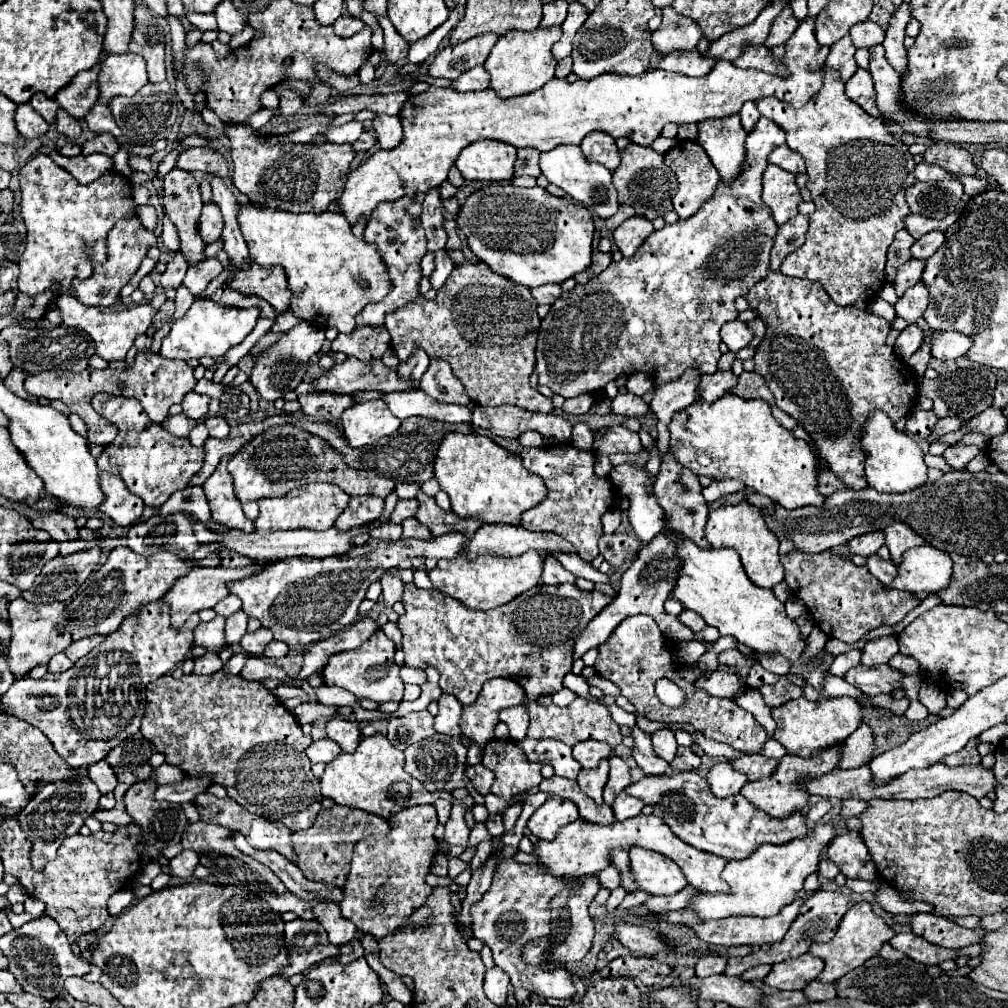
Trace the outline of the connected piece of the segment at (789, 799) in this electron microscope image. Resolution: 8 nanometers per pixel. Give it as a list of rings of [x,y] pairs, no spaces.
[[[840,742],[840,746],[834,746],[832,750],[820,750],[820,754],[812,754],[812,758],[800,758],[800,756],[786,754],[784,758],[780,758],[780,764],[778,764],[774,776],[748,782],[740,790],[740,794],[744,794],[760,810],[766,810],[772,818],[786,818],[788,814],[802,810],[810,798],[810,794],[804,792],[804,786],[800,786],[796,782],[804,776],[820,776],[820,774],[834,770],[842,758],[842,746],[844,746],[844,742]]]

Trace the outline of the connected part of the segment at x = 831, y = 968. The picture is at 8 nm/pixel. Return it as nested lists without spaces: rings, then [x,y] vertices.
[[[858,902],[854,904],[846,916],[842,918],[834,938],[830,942],[822,942],[822,944],[812,944],[810,946],[810,954],[812,956],[820,956],[824,958],[826,966],[822,970],[822,974],[818,976],[820,982],[836,982],[838,978],[842,978],[844,974],[848,974],[850,970],[862,966],[868,958],[878,956],[880,948],[894,936],[896,932],[884,922],[884,918],[876,916],[872,912],[872,906],[868,902]]]

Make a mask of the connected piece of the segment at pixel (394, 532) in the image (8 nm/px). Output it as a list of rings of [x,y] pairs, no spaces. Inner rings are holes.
[[[380,524],[376,528],[370,530],[370,536],[372,538],[384,538],[384,540],[398,540],[402,536],[402,526],[396,526],[396,524]]]

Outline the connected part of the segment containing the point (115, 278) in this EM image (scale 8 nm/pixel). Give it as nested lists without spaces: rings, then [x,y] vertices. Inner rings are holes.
[[[138,218],[116,222],[116,226],[108,234],[108,260],[102,266],[94,268],[94,276],[92,278],[88,278],[88,280],[76,280],[72,284],[78,300],[82,304],[86,304],[86,306],[102,306],[102,308],[112,306],[116,302],[120,290],[130,282],[130,278],[138,270],[140,262],[146,258],[148,248],[154,246],[154,244],[156,244],[156,236],[152,232],[148,232],[140,224]]]

